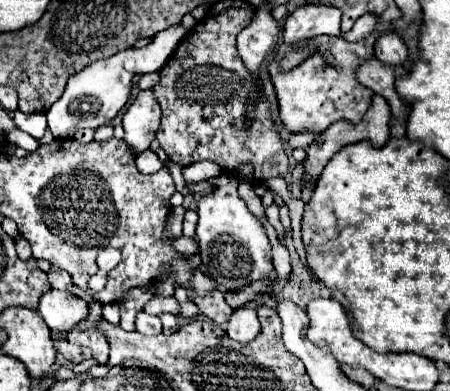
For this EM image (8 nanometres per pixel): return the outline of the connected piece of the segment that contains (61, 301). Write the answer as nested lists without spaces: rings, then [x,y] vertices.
[[[50,289],[48,293],[42,295],[38,311],[52,331],[62,331],[62,333],[66,333],[78,321],[88,319],[90,315],[88,303],[84,299],[58,289]]]

